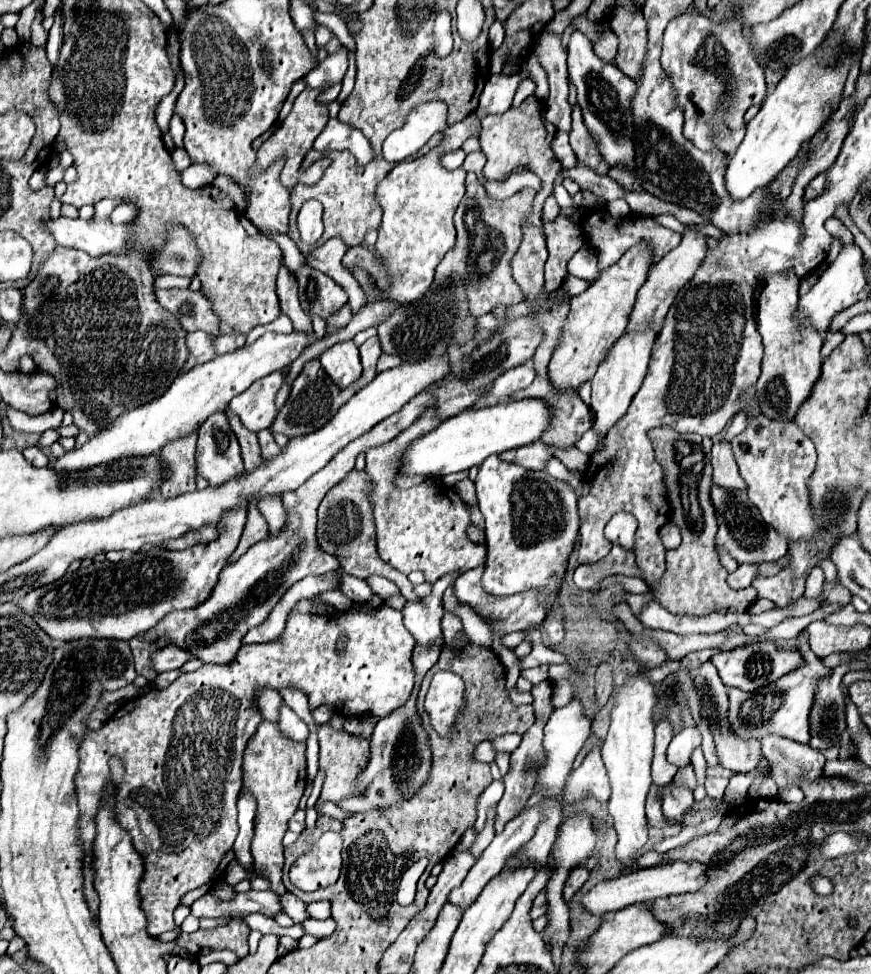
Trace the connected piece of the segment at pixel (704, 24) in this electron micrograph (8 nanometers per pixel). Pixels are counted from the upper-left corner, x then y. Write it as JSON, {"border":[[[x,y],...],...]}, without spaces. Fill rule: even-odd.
{"border":[[[690,8],[674,18],[664,32],[662,68],[678,94],[678,104],[684,108],[686,138],[700,150],[720,148],[726,154],[734,154],[744,140],[746,110],[766,96],[764,68],[758,66],[744,28],[736,20],[710,20]],[[708,36],[716,38],[712,54],[704,48]],[[720,48],[722,54],[718,54]]]}

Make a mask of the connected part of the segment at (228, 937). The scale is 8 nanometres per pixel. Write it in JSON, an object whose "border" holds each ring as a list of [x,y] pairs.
{"border":[[[231,920],[229,923],[211,930],[198,930],[194,934],[180,934],[178,944],[192,954],[202,954],[206,948],[214,950],[232,950],[238,958],[248,954],[248,934],[251,930],[242,921]]]}

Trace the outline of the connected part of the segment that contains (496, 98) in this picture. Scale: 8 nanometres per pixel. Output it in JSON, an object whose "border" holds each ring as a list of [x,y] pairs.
{"border":[[[516,72],[512,76],[504,76],[504,74],[490,76],[490,80],[486,82],[486,86],[480,94],[478,122],[486,114],[504,114],[512,106],[512,98],[514,98],[518,82],[524,80],[526,76],[528,76],[526,72]]]}

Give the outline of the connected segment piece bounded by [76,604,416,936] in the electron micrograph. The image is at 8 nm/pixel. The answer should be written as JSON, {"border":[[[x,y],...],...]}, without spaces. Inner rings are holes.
{"border":[[[382,604],[380,606],[380,610],[376,612],[376,614],[362,614],[362,612],[344,612],[338,620],[334,618],[334,614],[290,614],[288,616],[288,622],[286,622],[286,630],[284,630],[284,634],[282,634],[282,638],[278,640],[278,642],[268,642],[268,644],[244,644],[240,650],[238,650],[238,654],[236,654],[236,658],[234,658],[234,662],[228,662],[228,664],[222,664],[222,666],[218,666],[218,664],[204,664],[202,668],[198,668],[196,672],[190,672],[190,674],[180,674],[168,688],[164,688],[164,690],[156,690],[156,688],[152,688],[152,690],[148,690],[144,696],[140,696],[140,698],[132,698],[130,702],[124,702],[120,708],[118,708],[118,712],[114,714],[114,716],[110,716],[108,718],[108,722],[100,728],[100,730],[88,730],[88,734],[84,736],[84,740],[82,740],[82,744],[80,744],[80,770],[78,770],[78,774],[76,774],[76,796],[78,796],[78,808],[80,808],[80,838],[82,838],[82,842],[84,842],[84,868],[82,868],[84,874],[84,894],[86,896],[86,900],[88,900],[88,905],[90,906],[90,911],[92,912],[92,916],[96,918],[96,922],[99,922],[98,918],[98,906],[99,906],[99,898],[96,894],[96,891],[93,887],[94,873],[92,872],[92,868],[90,868],[90,864],[92,862],[91,856],[92,854],[92,840],[94,840],[94,814],[96,814],[96,810],[98,810],[98,806],[100,806],[100,794],[102,794],[102,788],[110,782],[110,784],[114,784],[112,782],[112,778],[110,778],[110,770],[108,770],[108,758],[112,756],[112,754],[116,754],[116,756],[120,756],[122,758],[122,762],[124,762],[124,768],[126,768],[126,774],[124,774],[124,782],[120,784],[120,786],[116,786],[116,790],[114,790],[114,794],[112,794],[112,798],[114,798],[114,802],[118,804],[116,806],[116,810],[118,810],[118,818],[120,818],[120,804],[126,808],[126,810],[132,810],[134,814],[136,814],[136,820],[138,820],[138,830],[140,830],[140,838],[136,838],[134,840],[134,848],[138,850],[138,854],[144,858],[144,866],[146,866],[146,874],[144,874],[144,878],[142,878],[142,884],[140,884],[140,896],[142,896],[142,906],[144,906],[144,912],[146,912],[146,916],[148,916],[148,932],[152,934],[152,936],[158,936],[158,934],[162,934],[162,932],[168,932],[168,930],[174,930],[176,926],[174,926],[174,920],[172,920],[172,912],[174,912],[174,908],[178,906],[178,902],[180,902],[180,896],[182,894],[186,894],[188,890],[196,890],[196,888],[200,888],[200,886],[208,886],[208,884],[214,884],[214,876],[216,876],[216,870],[218,870],[218,866],[220,866],[220,862],[222,862],[222,858],[226,856],[226,852],[232,848],[232,844],[234,844],[234,840],[236,840],[236,834],[238,834],[238,824],[236,824],[236,800],[238,800],[238,796],[240,796],[240,790],[242,790],[242,752],[244,752],[244,748],[246,748],[246,742],[250,740],[250,736],[256,732],[256,728],[260,726],[260,722],[262,722],[262,714],[258,714],[258,704],[256,704],[256,694],[258,694],[258,690],[260,688],[274,688],[274,690],[278,690],[278,692],[282,692],[284,688],[294,688],[294,690],[300,690],[300,692],[304,692],[306,696],[308,696],[308,700],[310,700],[310,708],[314,710],[314,708],[318,708],[318,706],[322,706],[322,704],[328,704],[328,706],[332,706],[332,708],[336,708],[338,712],[346,706],[346,714],[348,716],[362,716],[362,714],[368,714],[368,712],[374,712],[374,714],[378,714],[380,718],[382,716],[386,716],[386,714],[390,714],[392,710],[396,710],[398,706],[402,706],[406,700],[408,700],[408,696],[410,696],[410,692],[412,692],[412,686],[414,686],[414,668],[412,668],[412,648],[416,646],[416,642],[414,642],[414,638],[412,638],[412,634],[406,630],[406,626],[404,626],[404,622],[402,622],[402,612],[398,612],[398,610],[392,610],[388,604]],[[340,632],[346,632],[346,636],[348,636],[348,642],[346,642],[346,648],[344,648],[344,652],[342,654],[336,654],[334,652],[334,646],[336,646],[336,638],[340,636]]]}

